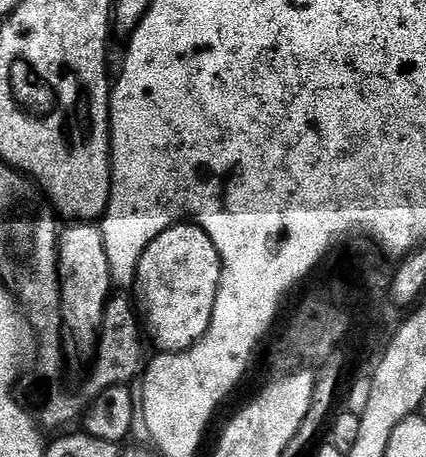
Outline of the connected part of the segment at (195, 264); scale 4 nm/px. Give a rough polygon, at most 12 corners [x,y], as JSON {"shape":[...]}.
{"shape":[[200,226],[151,241],[133,298],[156,351],[213,320],[219,253]]}

